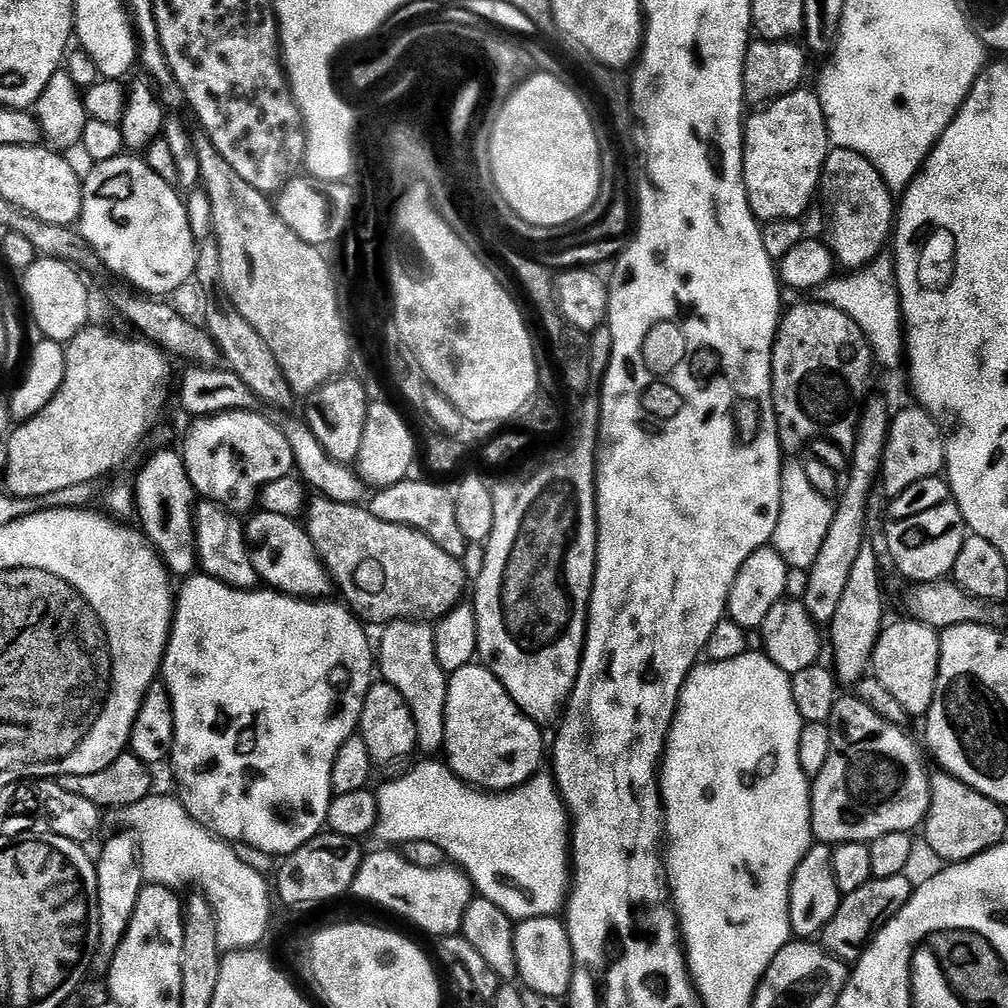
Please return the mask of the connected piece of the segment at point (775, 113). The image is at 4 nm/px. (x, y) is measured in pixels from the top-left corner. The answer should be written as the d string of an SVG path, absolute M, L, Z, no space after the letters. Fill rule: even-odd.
M797 90L780 96L767 106L747 117L744 125L744 189L752 214L760 222L787 222L796 220L808 208L812 195L817 195L820 172L830 151L828 127L819 95L815 91Z

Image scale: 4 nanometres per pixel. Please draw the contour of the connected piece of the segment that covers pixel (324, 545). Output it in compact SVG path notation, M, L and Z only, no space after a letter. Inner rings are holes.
M316 498L308 508L306 531L333 585L344 595L343 603L361 621L373 620L380 626L399 618L439 618L461 603L463 592L465 595L464 568L459 559L440 549L426 533L404 524L383 521L367 507Z

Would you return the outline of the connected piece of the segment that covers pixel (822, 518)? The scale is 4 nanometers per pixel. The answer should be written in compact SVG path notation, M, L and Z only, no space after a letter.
M785 459L780 473L778 520L775 522L770 546L789 569L798 569L801 572L810 569L831 526L834 511L833 503L827 497L818 494L814 486L807 481L803 463L799 459Z

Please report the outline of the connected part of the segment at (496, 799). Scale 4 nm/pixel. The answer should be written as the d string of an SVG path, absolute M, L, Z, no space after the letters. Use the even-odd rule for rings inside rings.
M424 760L416 764L405 776L381 786L375 793L376 822L374 836L385 840L385 845L402 846L406 842L434 842L445 857L457 860L475 891L483 899L494 902L513 921L529 920L549 915L548 908L548 855L552 852L552 831L566 817L562 801L547 775L537 774L510 792L489 794L469 786L452 773L447 763L435 764Z

